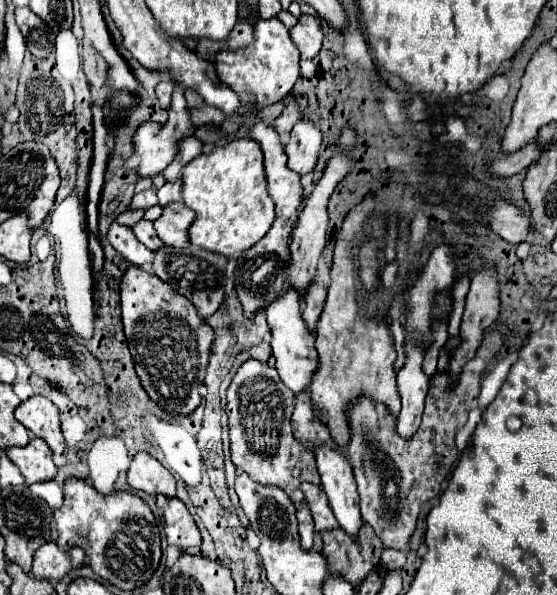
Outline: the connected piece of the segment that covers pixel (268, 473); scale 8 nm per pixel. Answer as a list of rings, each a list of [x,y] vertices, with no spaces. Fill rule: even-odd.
[[[248,358],[234,374],[228,388],[226,414],[230,420],[230,454],[232,462],[248,472],[248,476],[262,484],[274,484],[282,488],[292,502],[300,502],[304,496],[300,484],[304,480],[320,484],[316,470],[316,458],[310,448],[302,446],[290,428],[290,416],[294,410],[294,392],[278,378],[276,366]]]

